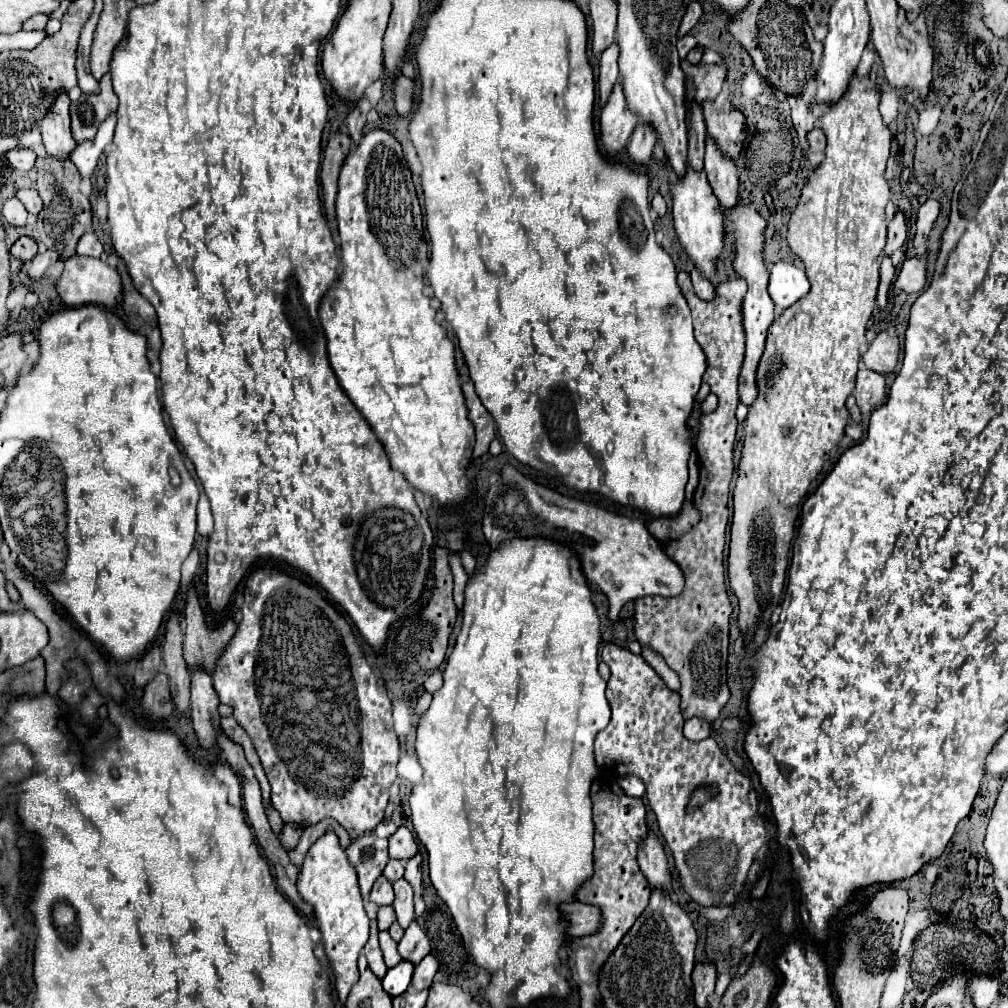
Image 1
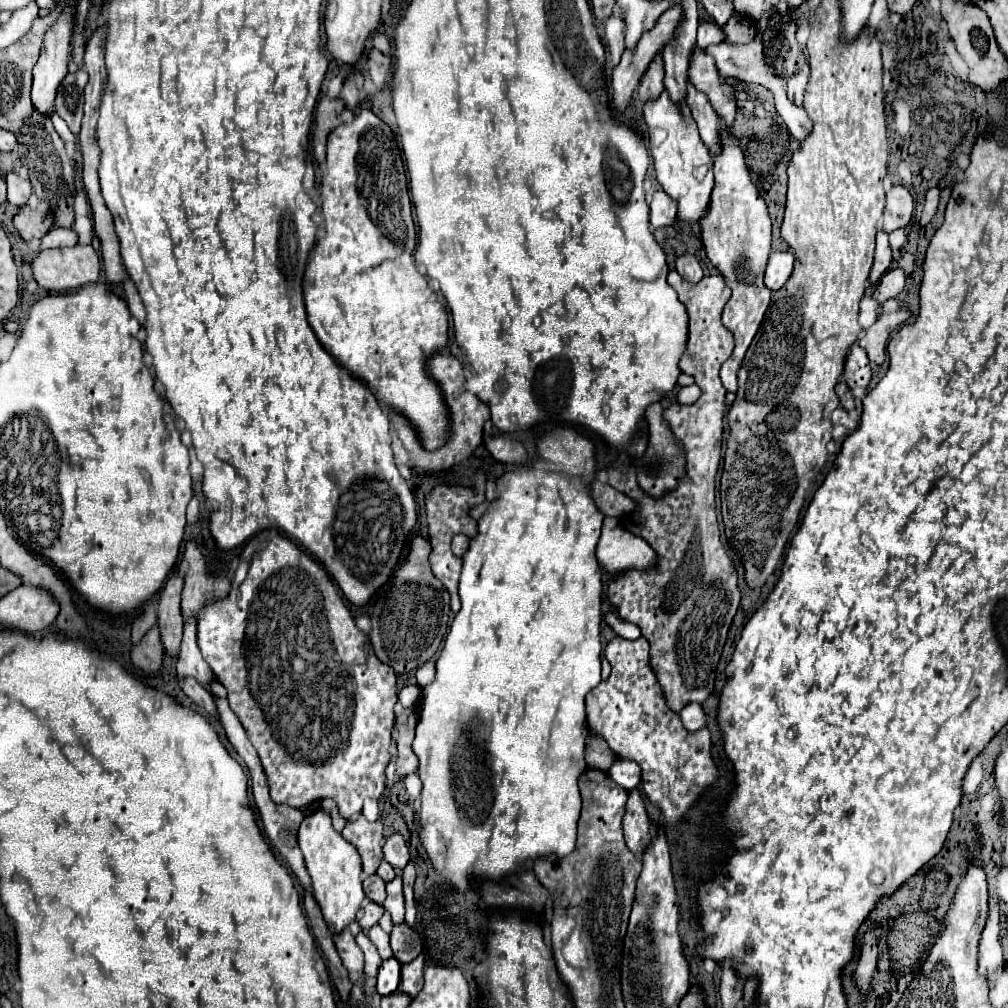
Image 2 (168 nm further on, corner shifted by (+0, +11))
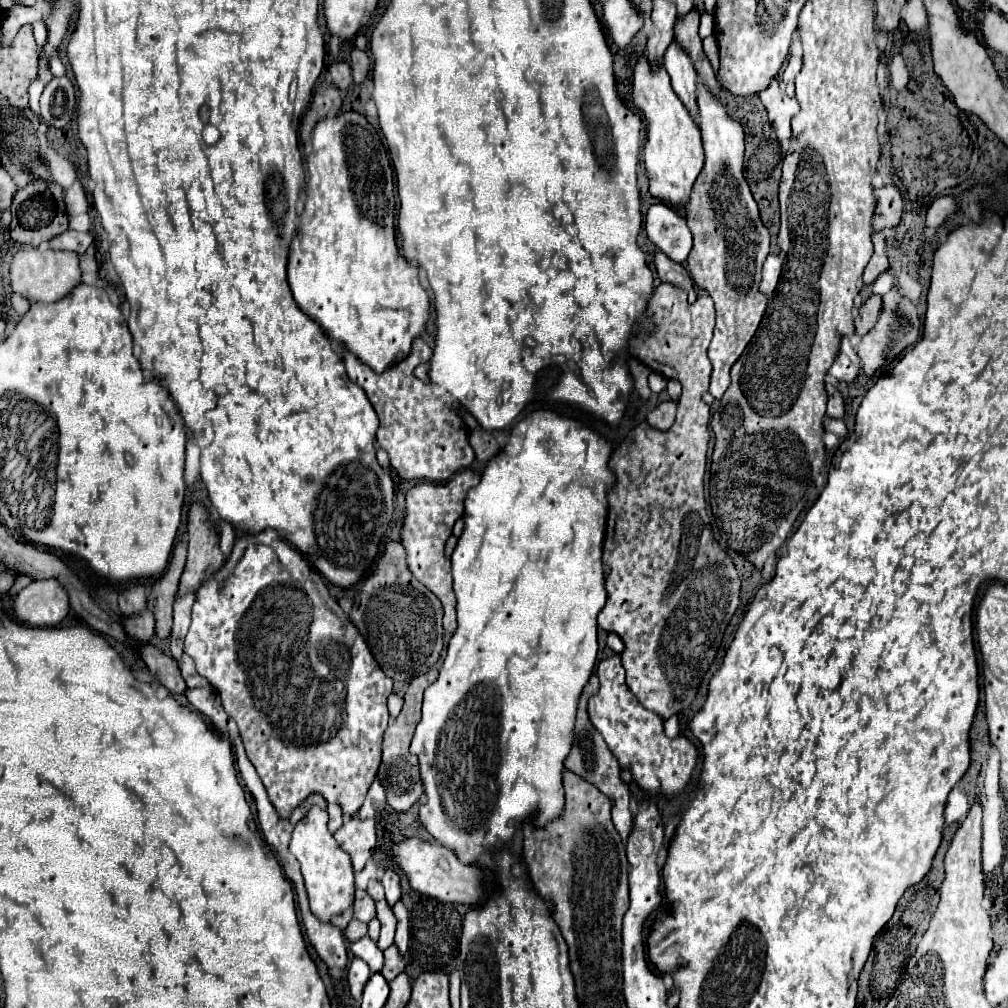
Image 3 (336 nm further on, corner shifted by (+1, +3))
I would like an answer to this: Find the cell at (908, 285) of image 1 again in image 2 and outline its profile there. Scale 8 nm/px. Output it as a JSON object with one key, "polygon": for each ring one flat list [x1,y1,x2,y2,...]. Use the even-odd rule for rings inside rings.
{"polygon":[[893,269,893,271,885,273,885,277,881,277,879,285,877,285,875,291,873,291,873,299,875,299,879,305,883,305,887,299,897,297,897,295,903,291,905,281,907,281,907,275,905,275,901,269]]}

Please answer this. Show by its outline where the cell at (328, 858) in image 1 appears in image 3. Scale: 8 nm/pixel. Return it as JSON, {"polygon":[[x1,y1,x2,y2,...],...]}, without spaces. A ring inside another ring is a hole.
{"polygon":[[312,807,308,815,294,827,290,853,300,861,302,875,306,881,306,891,310,897,310,909,322,923,330,923,332,917,342,915,344,909,352,907,354,891,356,891,352,863,348,853,340,849,340,845,328,831,328,813,324,809]]}

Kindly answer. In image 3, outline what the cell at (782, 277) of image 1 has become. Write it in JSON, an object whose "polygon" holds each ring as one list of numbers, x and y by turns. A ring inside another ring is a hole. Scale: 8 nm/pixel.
{"polygon":[[768,255,764,261,764,269,762,269,760,291,764,295,772,295,780,281,780,275,782,275,782,259,778,255]]}

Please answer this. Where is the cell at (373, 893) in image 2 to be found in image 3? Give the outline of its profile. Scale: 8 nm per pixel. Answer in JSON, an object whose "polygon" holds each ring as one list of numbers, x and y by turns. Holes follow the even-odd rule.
{"polygon":[[362,889,356,891,354,917,358,921,364,921,364,923,370,923,376,917,376,901,372,901,372,897,368,897,368,893]]}

